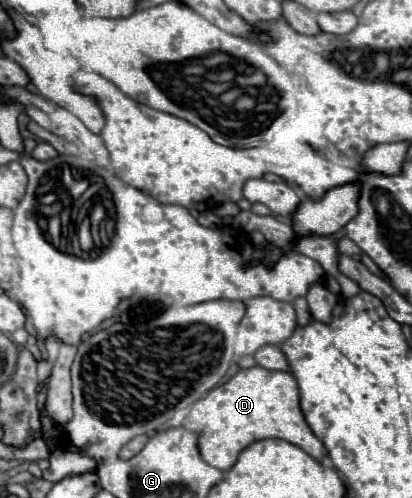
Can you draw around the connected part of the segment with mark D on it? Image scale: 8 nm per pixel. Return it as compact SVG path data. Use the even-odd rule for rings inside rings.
M259 366L239 370L229 382L197 400L191 406L185 424L199 432L199 452L203 460L223 472L233 468L237 456L249 444L267 438L291 442L315 460L323 460L327 456L323 442L305 422L305 416L299 408L299 386L289 372L269 372Z

